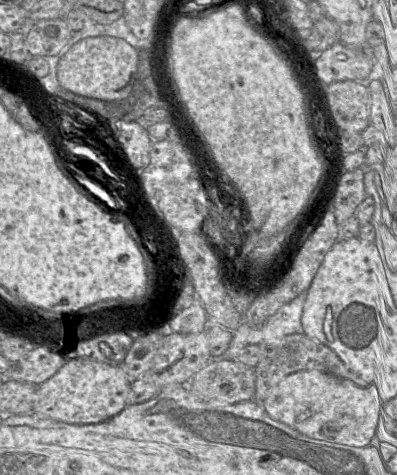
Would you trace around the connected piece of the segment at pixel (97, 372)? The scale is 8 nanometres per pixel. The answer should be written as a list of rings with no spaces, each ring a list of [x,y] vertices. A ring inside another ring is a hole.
[[[89,359],[67,362],[36,388],[34,413],[67,424],[98,424],[118,415],[129,405],[130,383],[119,366]]]

